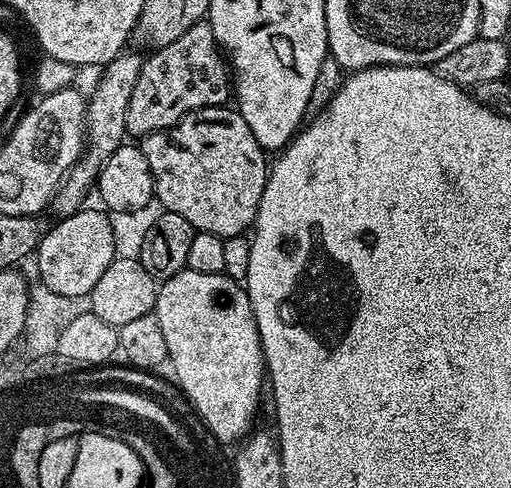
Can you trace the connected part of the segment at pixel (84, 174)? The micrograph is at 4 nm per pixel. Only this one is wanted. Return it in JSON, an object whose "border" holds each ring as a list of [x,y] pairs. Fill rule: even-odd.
{"border":[[[123,51],[117,53],[112,60],[101,66],[98,82],[94,90],[88,93],[86,103],[86,144],[84,152],[78,161],[67,171],[65,179],[54,192],[50,200],[49,212],[54,212],[55,218],[61,219],[77,213],[87,204],[86,196],[91,196],[95,188],[100,171],[104,163],[115,151],[124,144],[128,134],[126,120],[128,119],[128,102],[132,100],[132,91],[136,87],[136,79],[140,79],[140,67],[144,60],[143,54],[138,51]]]}

